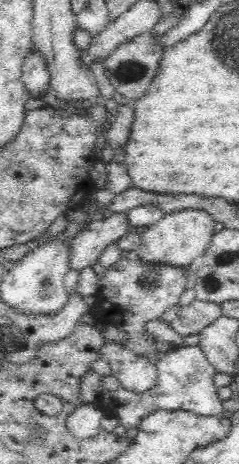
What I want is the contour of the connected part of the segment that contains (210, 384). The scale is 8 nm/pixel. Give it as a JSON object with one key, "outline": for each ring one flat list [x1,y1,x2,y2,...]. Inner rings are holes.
{"outline":[[183,346,164,353,154,361,158,371,156,384,144,392,135,393,126,390,115,379,113,374,102,377,102,391,97,398,103,413,107,416,108,423,114,423,114,418,128,430,134,430,143,417,150,413,169,411,190,411,202,416,217,416,223,408,217,398,213,375,215,370,207,360,200,346]]}

